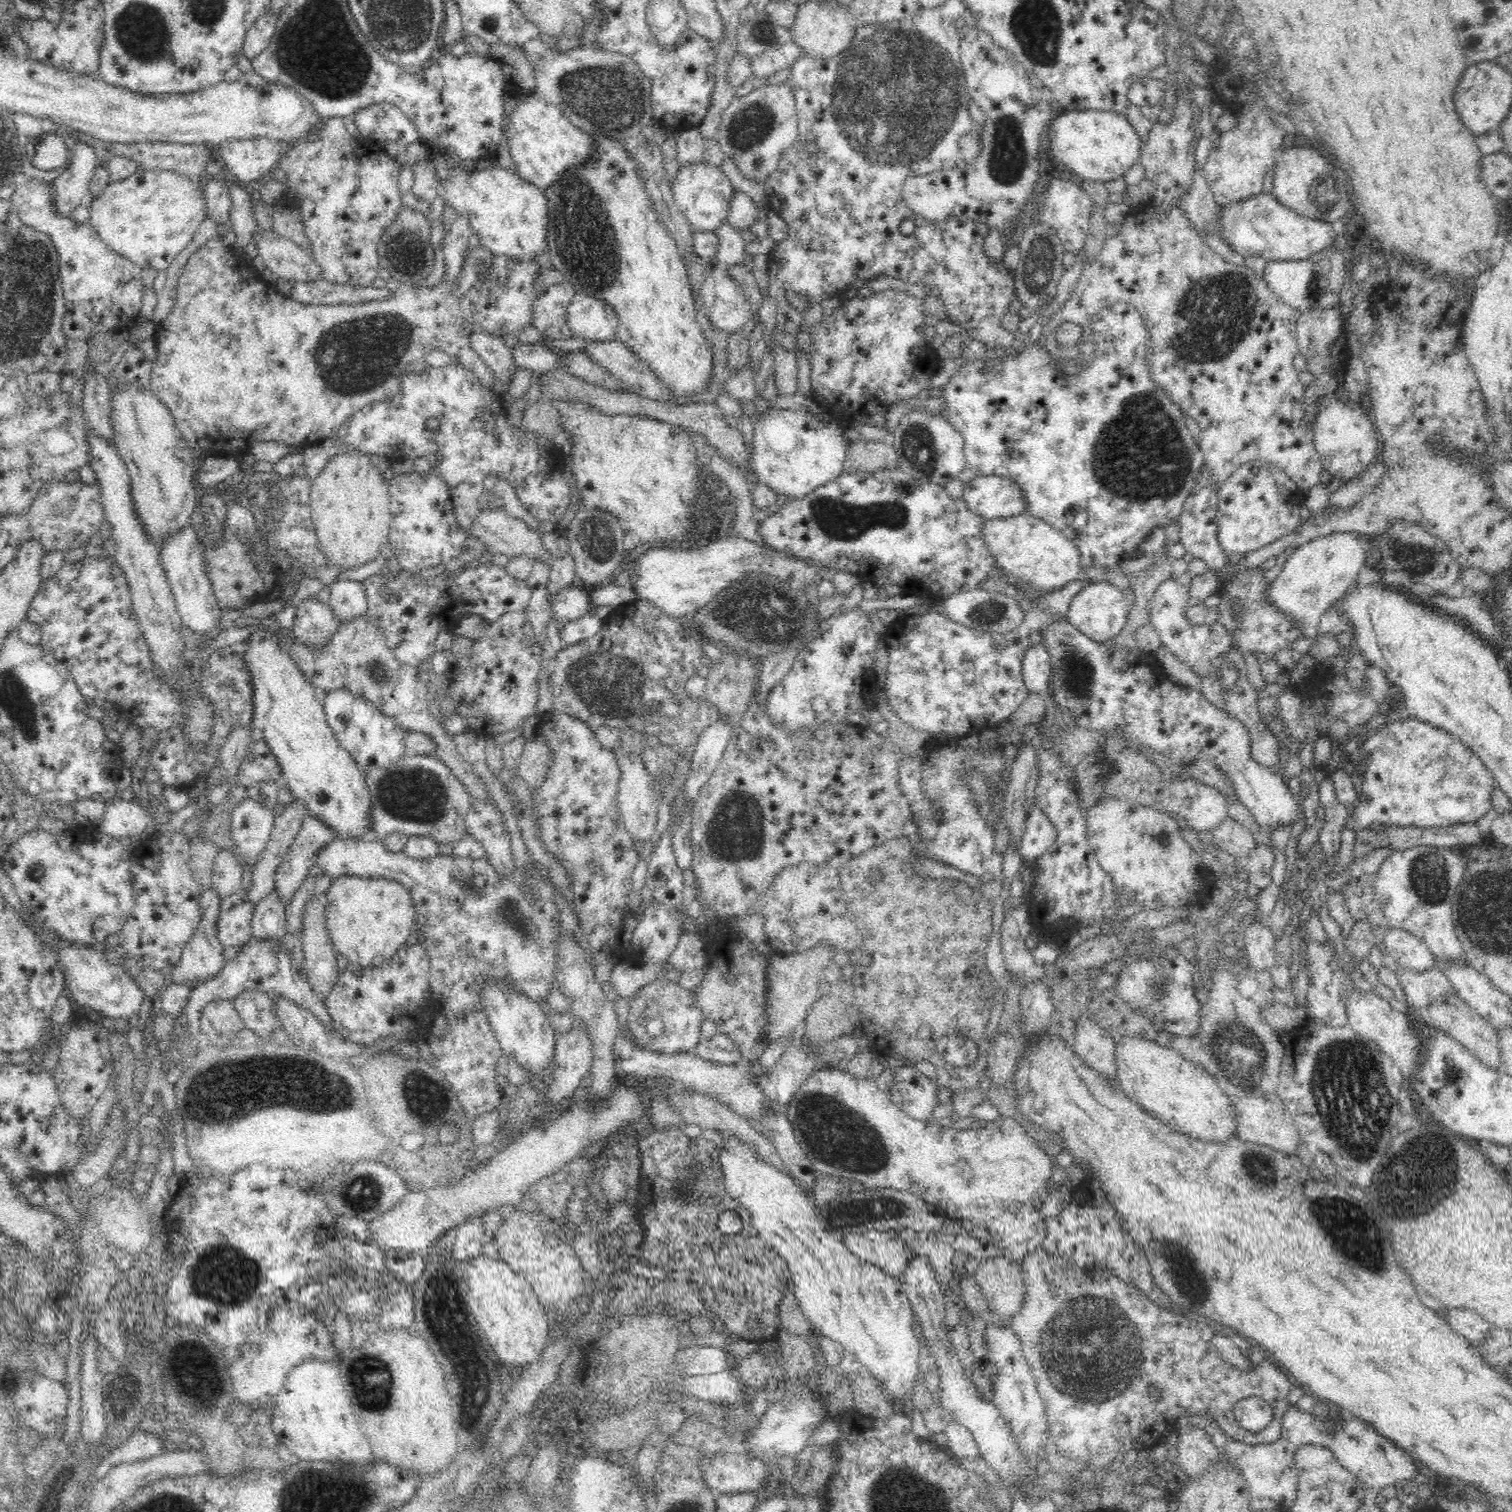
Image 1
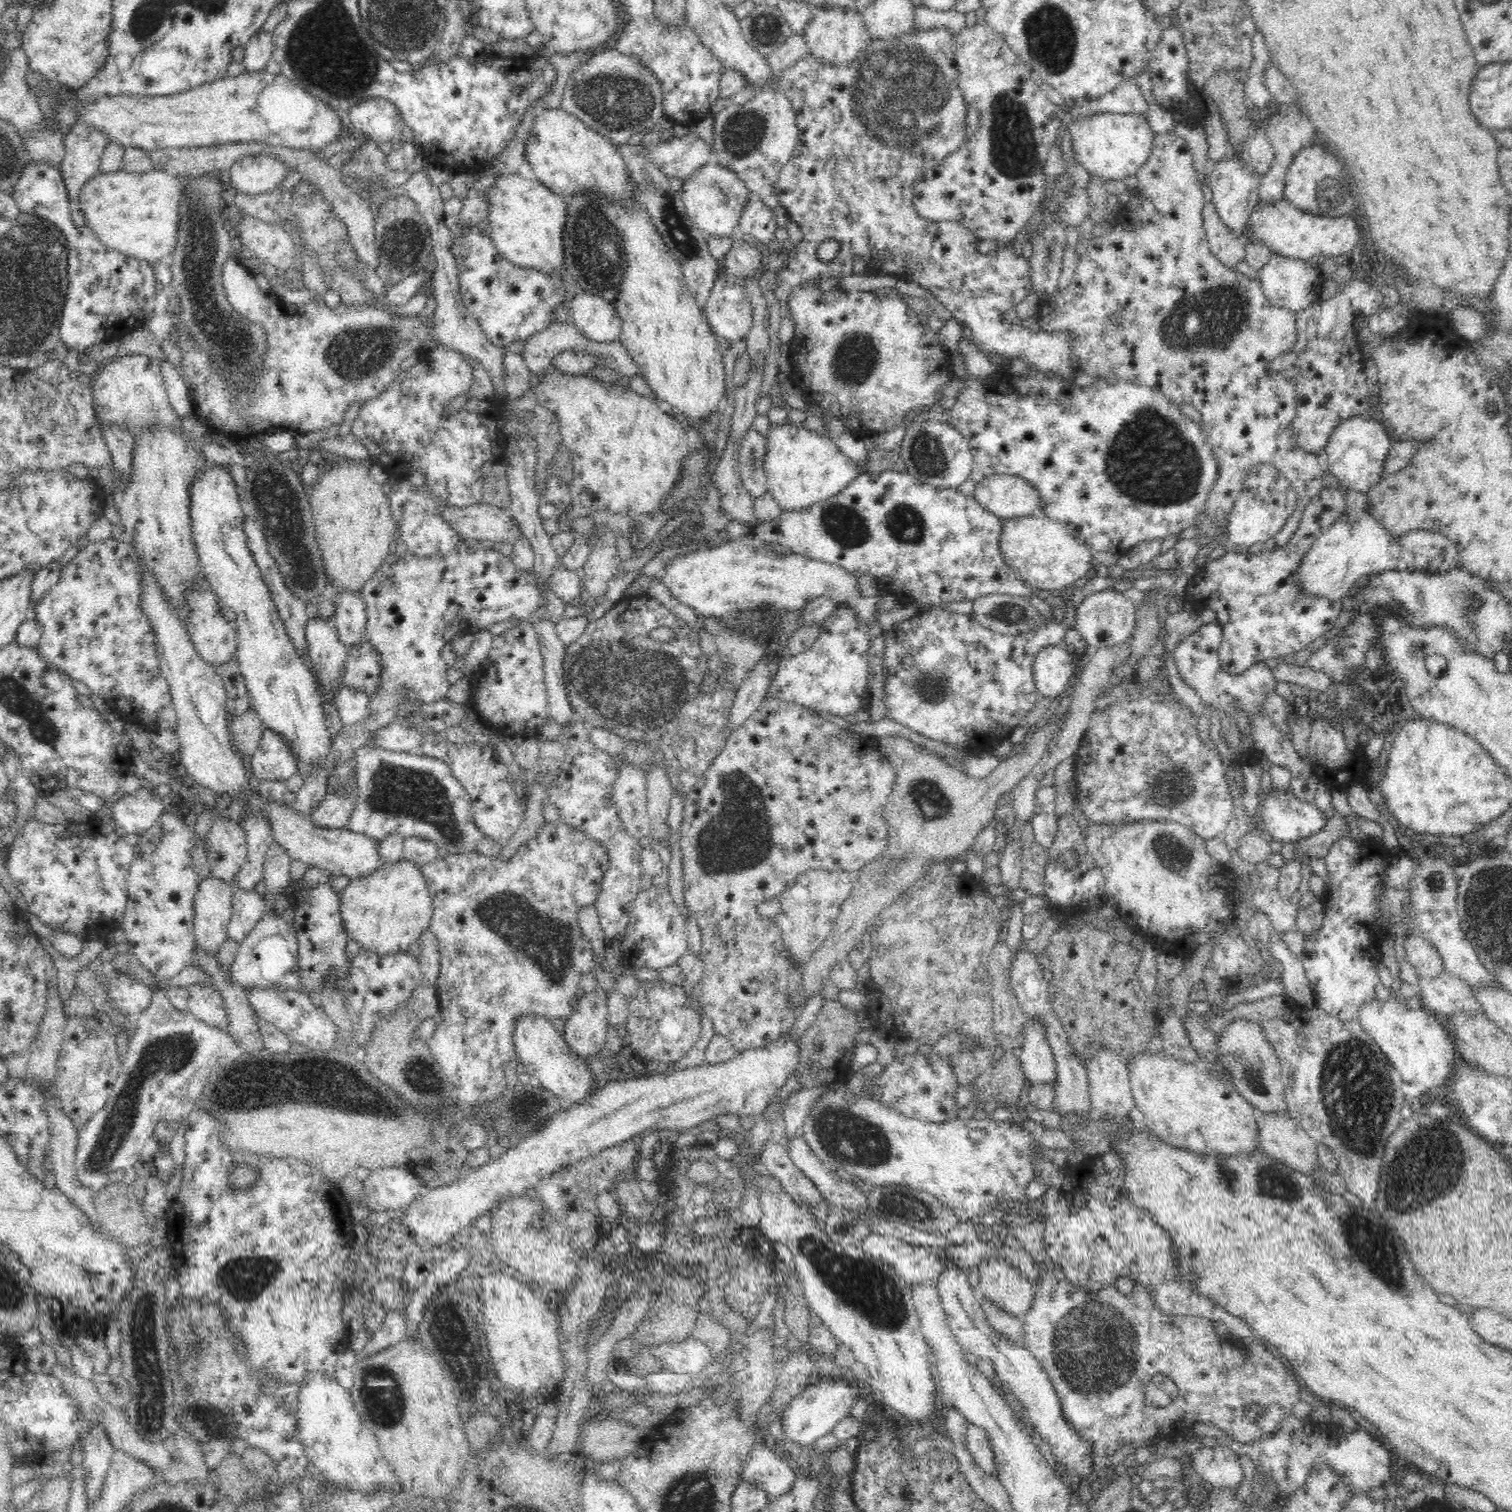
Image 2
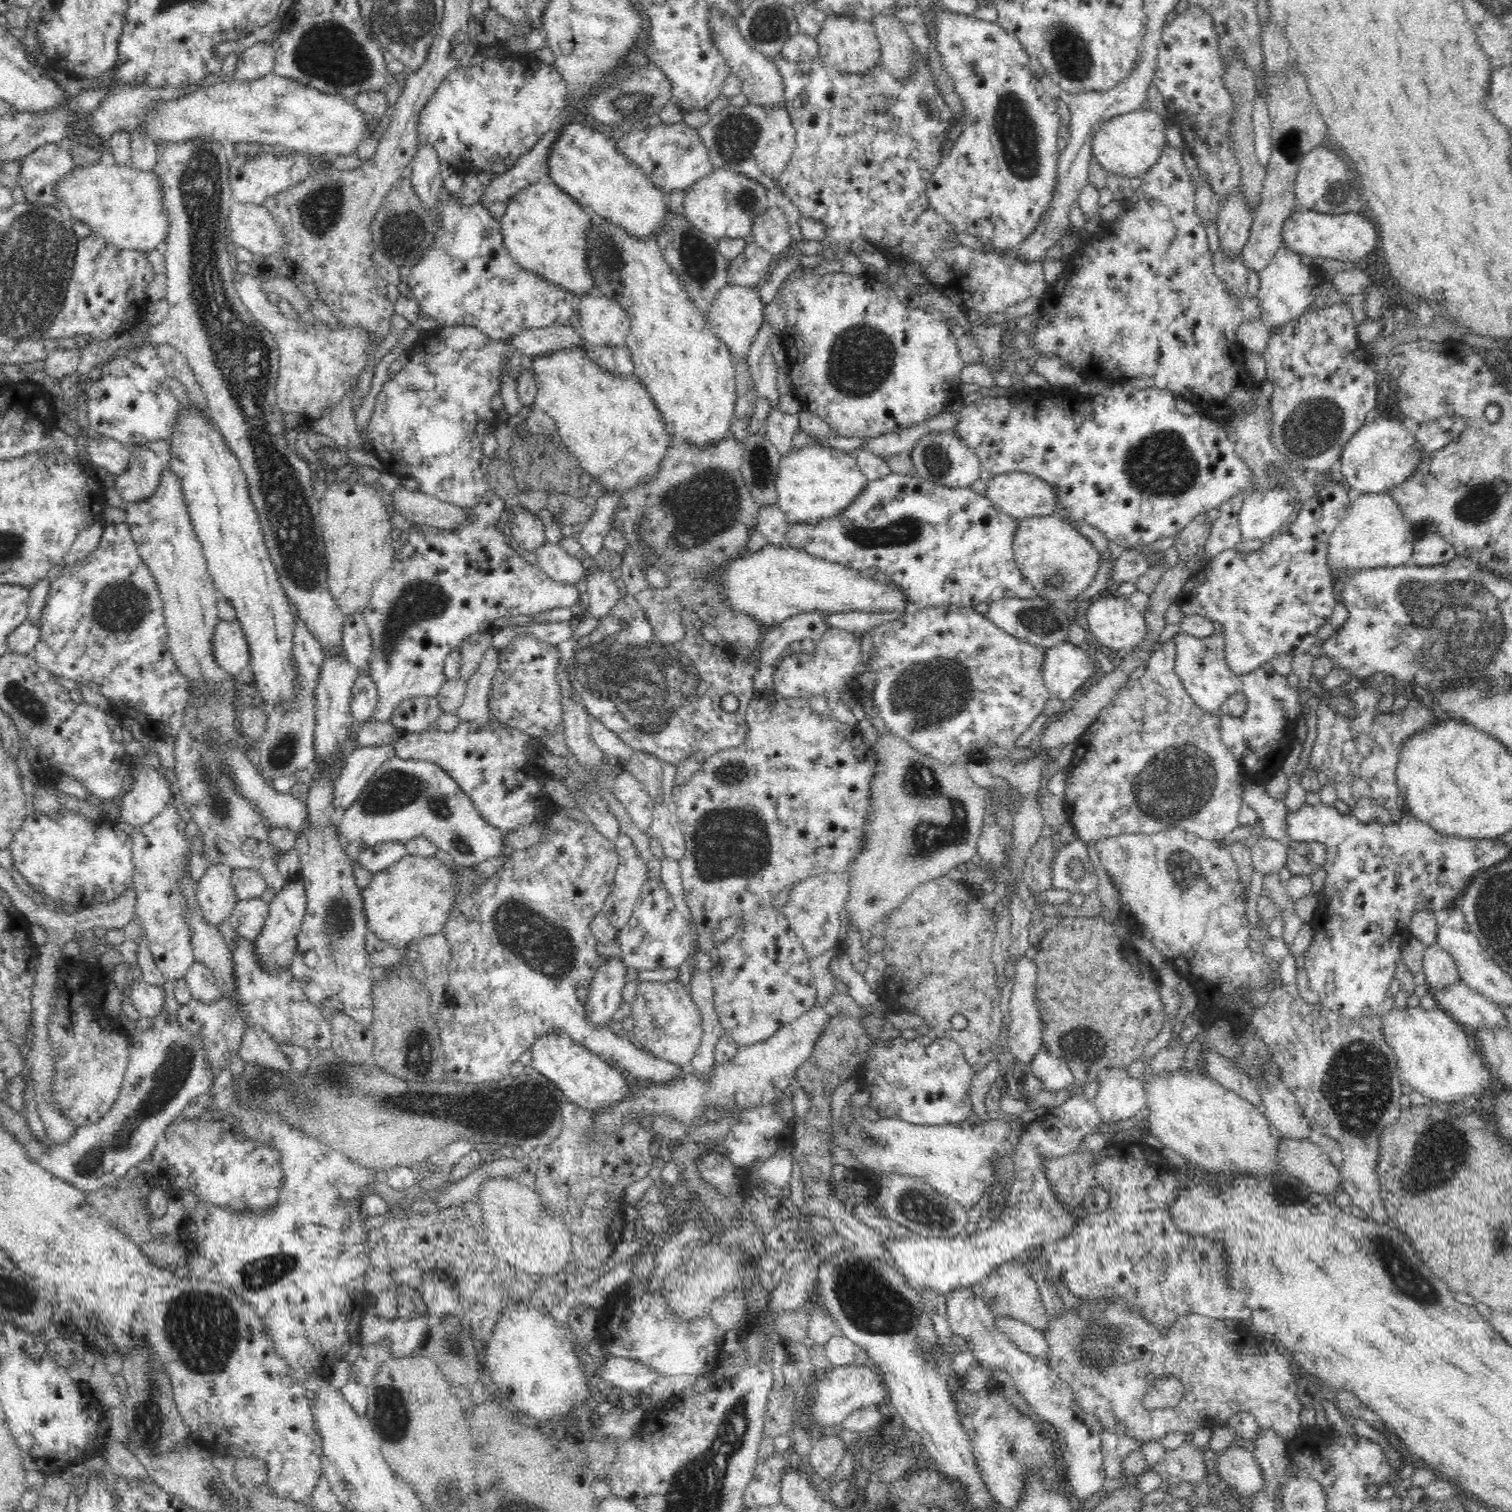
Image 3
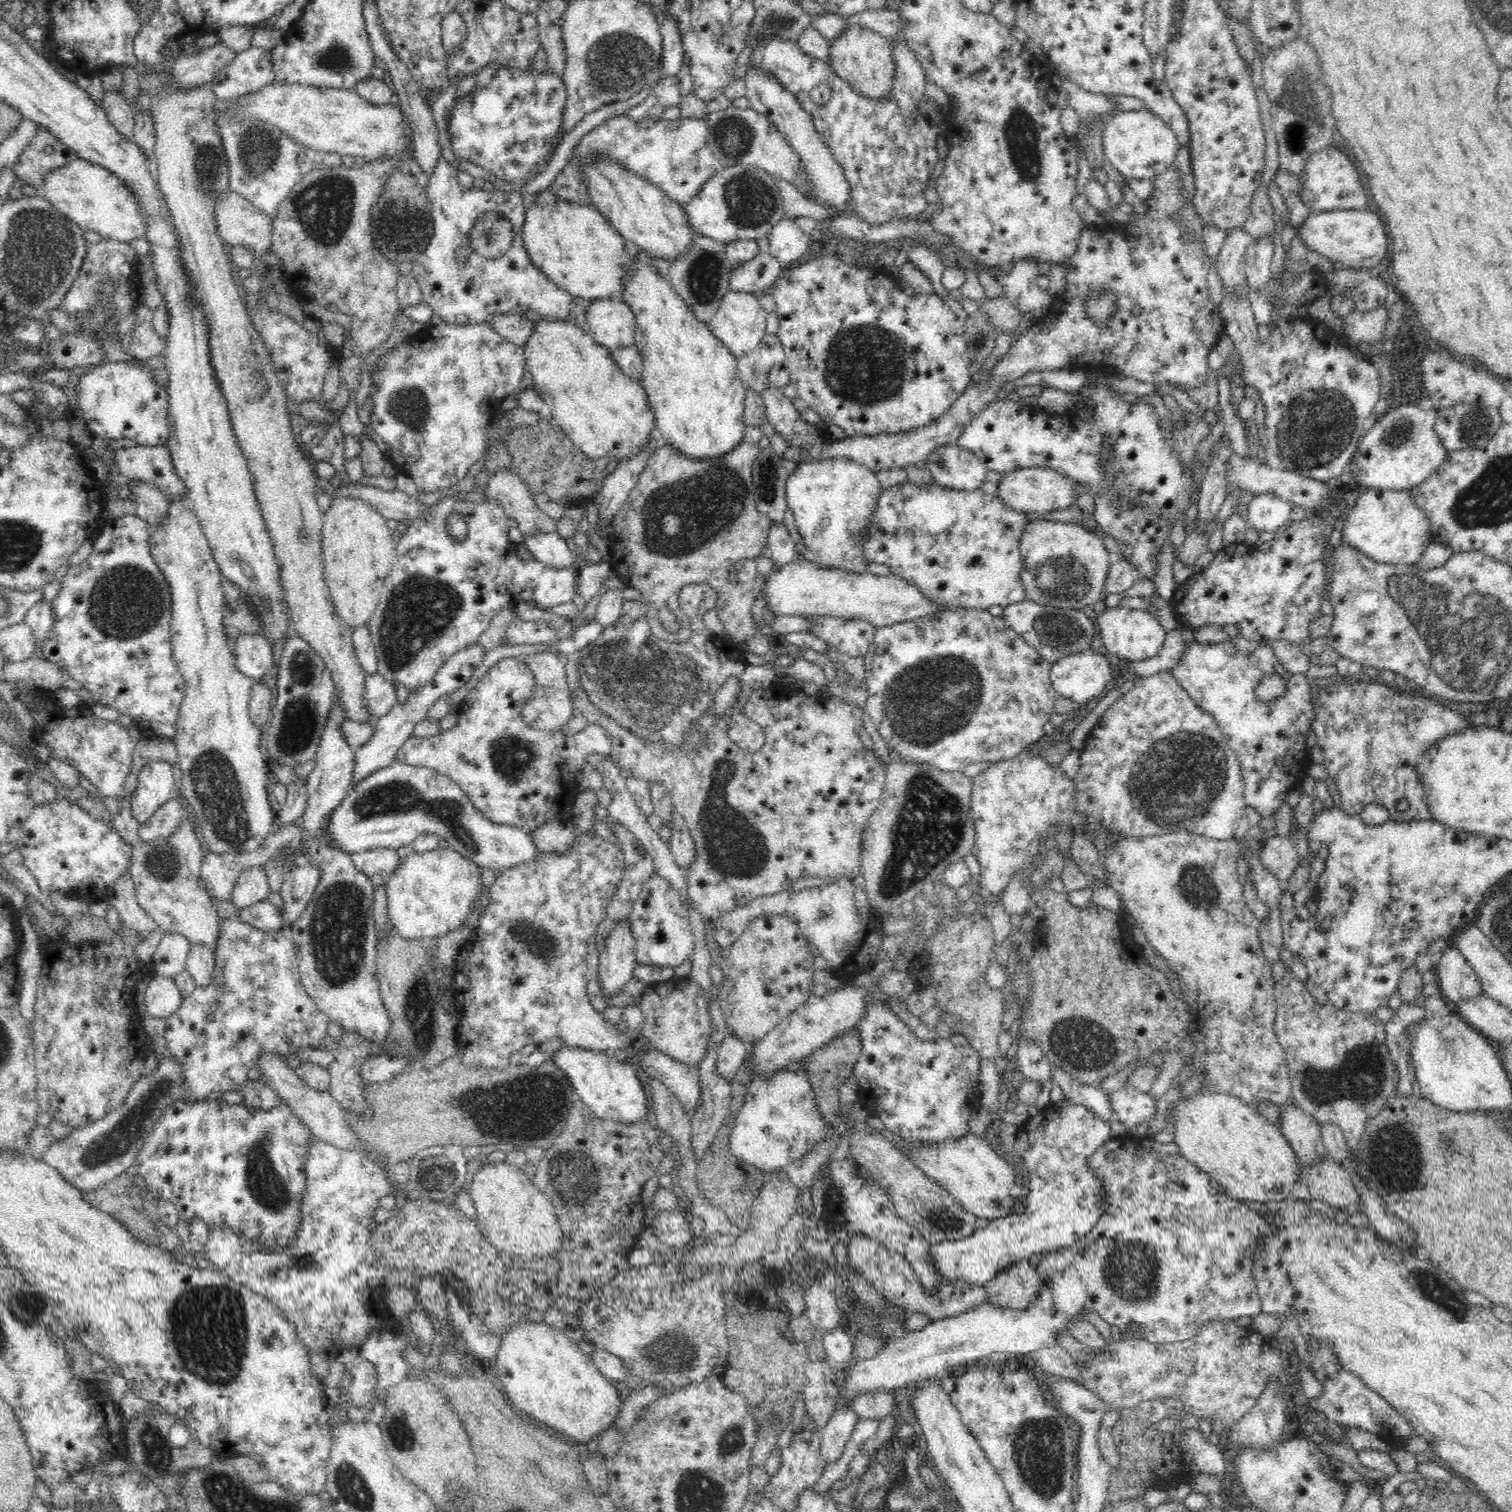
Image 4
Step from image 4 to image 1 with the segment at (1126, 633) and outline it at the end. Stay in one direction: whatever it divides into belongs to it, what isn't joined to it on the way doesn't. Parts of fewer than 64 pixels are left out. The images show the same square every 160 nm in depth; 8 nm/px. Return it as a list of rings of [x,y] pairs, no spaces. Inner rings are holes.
[[[1104,579],[1088,583],[1070,603],[1067,618],[1082,634],[1086,633],[1098,642],[1110,641],[1127,626],[1130,605],[1122,593],[1122,588]]]

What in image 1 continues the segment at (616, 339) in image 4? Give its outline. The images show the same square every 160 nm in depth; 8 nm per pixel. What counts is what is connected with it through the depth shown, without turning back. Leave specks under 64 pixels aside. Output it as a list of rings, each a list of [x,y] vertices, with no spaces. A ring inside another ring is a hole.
[[[575,293],[567,306],[568,324],[579,341],[610,341],[616,338],[619,320],[606,301]]]

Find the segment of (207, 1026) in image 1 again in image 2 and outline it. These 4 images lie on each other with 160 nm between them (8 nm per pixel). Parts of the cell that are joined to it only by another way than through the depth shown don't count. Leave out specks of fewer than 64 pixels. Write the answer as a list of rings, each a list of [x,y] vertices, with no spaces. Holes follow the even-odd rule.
[[[214,985],[190,986],[188,1011],[214,1028],[224,1028],[224,1024],[229,1024],[221,992]]]

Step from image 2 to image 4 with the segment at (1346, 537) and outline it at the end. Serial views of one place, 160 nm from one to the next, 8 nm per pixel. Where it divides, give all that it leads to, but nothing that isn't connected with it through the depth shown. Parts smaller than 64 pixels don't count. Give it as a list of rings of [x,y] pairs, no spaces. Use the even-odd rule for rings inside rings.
[[[1370,488],[1362,490],[1356,506],[1349,512],[1342,528],[1342,540],[1362,555],[1385,564],[1416,565],[1430,546],[1433,535],[1425,512],[1413,501],[1409,490]]]

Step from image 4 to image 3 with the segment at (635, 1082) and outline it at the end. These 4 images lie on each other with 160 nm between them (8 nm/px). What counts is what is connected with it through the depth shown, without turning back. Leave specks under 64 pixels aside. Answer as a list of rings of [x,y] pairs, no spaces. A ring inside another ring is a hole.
[[[566,1034],[540,1036],[532,1047],[531,1066],[533,1072],[543,1074],[551,1080],[566,1097],[566,1101],[584,1107],[591,1112],[619,1103],[628,1094],[633,1080],[626,1072],[610,1067],[602,1057],[590,1053],[585,1047],[572,1041]]]

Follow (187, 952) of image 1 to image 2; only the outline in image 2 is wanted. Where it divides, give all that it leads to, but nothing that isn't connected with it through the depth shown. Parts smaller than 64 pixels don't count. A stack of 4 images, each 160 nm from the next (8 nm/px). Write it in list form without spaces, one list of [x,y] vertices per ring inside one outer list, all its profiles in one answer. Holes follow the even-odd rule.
[[[215,876],[198,884],[194,902],[196,948],[217,954],[227,940],[228,923],[232,917],[232,893],[232,884]]]

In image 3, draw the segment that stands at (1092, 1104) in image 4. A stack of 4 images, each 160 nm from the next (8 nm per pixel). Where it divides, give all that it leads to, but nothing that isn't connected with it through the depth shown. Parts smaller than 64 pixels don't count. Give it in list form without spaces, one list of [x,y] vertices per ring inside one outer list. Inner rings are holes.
[[[1044,1043],[1026,1070],[1032,1071],[1032,1074],[1041,1081],[1042,1088],[1053,1093],[1064,1088],[1071,1090],[1076,1086],[1066,1061],[1053,1056]]]

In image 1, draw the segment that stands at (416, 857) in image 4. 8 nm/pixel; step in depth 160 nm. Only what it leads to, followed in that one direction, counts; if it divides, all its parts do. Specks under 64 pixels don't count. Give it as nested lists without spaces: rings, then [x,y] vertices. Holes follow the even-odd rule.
[[[342,875],[331,878],[331,883],[322,896],[325,902],[326,929],[334,945],[334,953],[342,954],[348,964],[358,967],[376,967],[406,944],[410,930],[416,924],[416,904],[409,890],[402,884],[386,878],[368,878]]]

